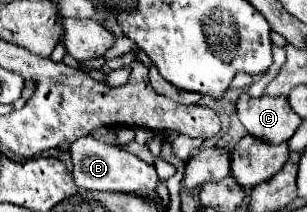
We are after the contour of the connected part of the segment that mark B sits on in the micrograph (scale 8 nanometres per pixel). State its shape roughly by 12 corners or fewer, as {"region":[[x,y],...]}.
{"region":[[119,145],[69,147],[79,189],[155,191],[157,173]]}

